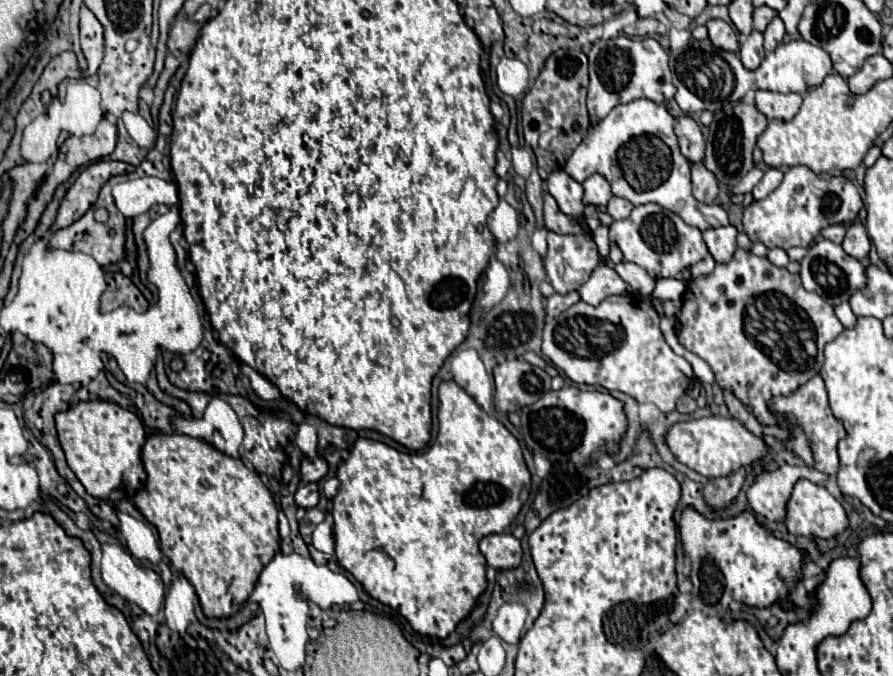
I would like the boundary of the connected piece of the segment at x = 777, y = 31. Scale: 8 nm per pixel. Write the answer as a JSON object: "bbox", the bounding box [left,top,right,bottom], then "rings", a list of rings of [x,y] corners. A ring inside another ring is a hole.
{"bbox":[764,17,784,53],"rings":[[[774,17],[772,19],[772,23],[768,25],[768,29],[764,31],[764,49],[770,53],[770,51],[774,51],[774,47],[778,45],[778,43],[782,43],[782,39],[784,39],[784,23],[782,23],[782,19],[780,17]]]}

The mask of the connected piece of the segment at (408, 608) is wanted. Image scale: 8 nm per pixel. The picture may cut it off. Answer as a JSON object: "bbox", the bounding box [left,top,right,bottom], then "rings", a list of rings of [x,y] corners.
{"bbox":[332,381,530,639],"rings":[[[442,381],[440,389],[438,389],[438,399],[440,399],[440,407],[438,407],[439,430],[437,440],[434,445],[430,445],[424,451],[410,451],[410,453],[402,453],[396,451],[380,441],[372,441],[372,439],[358,439],[354,443],[354,449],[348,457],[348,461],[344,461],[338,467],[338,479],[340,479],[340,489],[338,495],[332,499],[334,509],[332,509],[332,517],[334,517],[334,539],[336,539],[336,559],[338,563],[350,571],[356,581],[360,581],[360,585],[364,587],[364,591],[378,599],[380,603],[398,609],[400,607],[400,615],[408,619],[408,623],[412,625],[412,629],[420,635],[428,635],[428,637],[440,637],[446,639],[460,621],[464,621],[470,611],[476,607],[478,597],[486,591],[486,559],[478,549],[478,543],[482,537],[492,535],[492,533],[502,533],[518,515],[518,511],[522,509],[522,505],[526,503],[528,495],[530,495],[530,471],[524,463],[522,457],[522,449],[516,441],[516,437],[494,417],[486,415],[476,401],[464,391],[460,389],[454,381]]]}

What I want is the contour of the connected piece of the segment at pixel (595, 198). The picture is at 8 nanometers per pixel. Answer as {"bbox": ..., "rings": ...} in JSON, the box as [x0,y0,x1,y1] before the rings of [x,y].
{"bbox":[582,175,614,207],"rings":[[[590,175],[590,179],[586,179],[582,187],[584,187],[584,197],[582,197],[584,205],[594,203],[598,207],[604,207],[614,197],[610,191],[610,183],[606,181],[604,175]]]}

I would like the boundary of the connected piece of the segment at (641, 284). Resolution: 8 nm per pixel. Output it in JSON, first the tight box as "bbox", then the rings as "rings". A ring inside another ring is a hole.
{"bbox":[600,257,654,301],"rings":[[[600,257],[600,261],[606,263],[606,265],[610,265],[632,287],[634,295],[640,295],[646,301],[650,301],[650,293],[654,289],[654,279],[642,267],[638,267],[634,263],[624,263],[624,261],[618,263],[618,265],[614,265],[608,257]]]}

